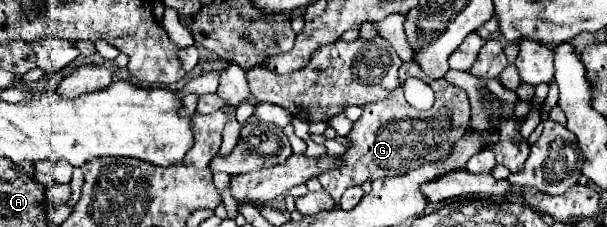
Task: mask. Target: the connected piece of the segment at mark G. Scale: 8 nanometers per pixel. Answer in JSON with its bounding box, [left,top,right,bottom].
[318,62,470,200]

